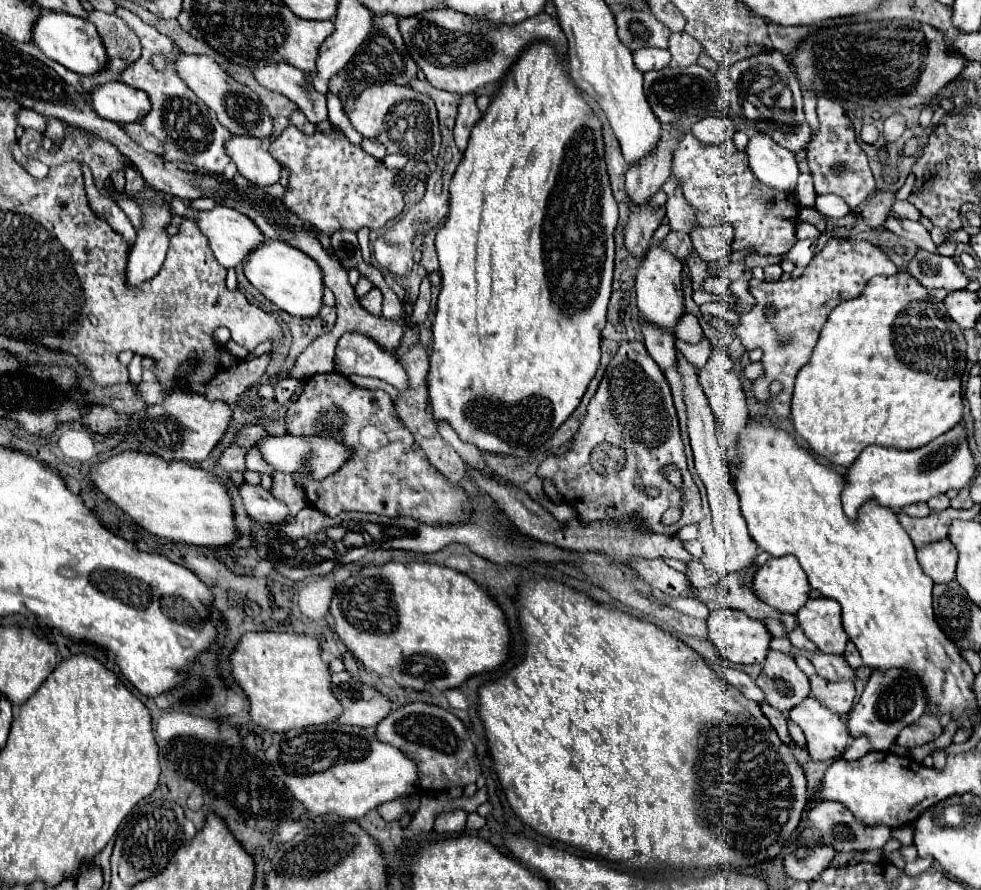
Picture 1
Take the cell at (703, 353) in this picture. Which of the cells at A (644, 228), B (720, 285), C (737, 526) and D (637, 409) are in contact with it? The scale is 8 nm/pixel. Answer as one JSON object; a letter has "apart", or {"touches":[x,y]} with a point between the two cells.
{"A":"apart","B":"apart","C":{"touches":[689,362]},"D":"apart"}

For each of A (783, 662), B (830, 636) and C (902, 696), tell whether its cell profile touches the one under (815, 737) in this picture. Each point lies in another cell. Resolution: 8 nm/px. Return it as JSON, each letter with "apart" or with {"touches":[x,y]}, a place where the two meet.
{"A":{"touches":[797,704]},"B":"apart","C":{"touches":[847,729]}}

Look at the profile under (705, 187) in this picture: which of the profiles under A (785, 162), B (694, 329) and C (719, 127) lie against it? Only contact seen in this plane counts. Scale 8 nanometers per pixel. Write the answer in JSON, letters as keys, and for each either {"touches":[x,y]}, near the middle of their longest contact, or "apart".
{"A":{"touches":[761,181]},"B":"apart","C":{"touches":[707,144]}}

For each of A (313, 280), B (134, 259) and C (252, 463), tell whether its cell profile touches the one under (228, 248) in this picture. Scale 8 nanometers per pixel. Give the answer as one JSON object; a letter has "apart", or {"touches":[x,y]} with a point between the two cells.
{"A":{"touches":[252,250]},"B":{"touches":[169,207]},"C":"apart"}

